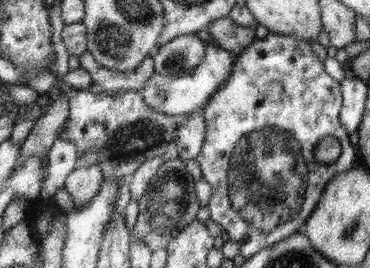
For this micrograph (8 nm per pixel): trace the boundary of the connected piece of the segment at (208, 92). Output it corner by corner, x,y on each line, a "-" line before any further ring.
204,42
204,52
204,60
196,69
192,69
192,73
170,76
154,73
145,87
139,91
140,94
153,109
168,113
170,116
182,118
200,111
215,95
215,92
228,83
232,65
235,64
235,57
232,53
220,48
216,42

